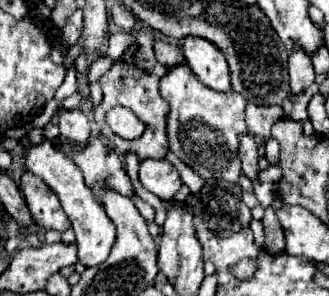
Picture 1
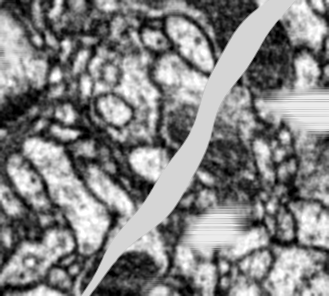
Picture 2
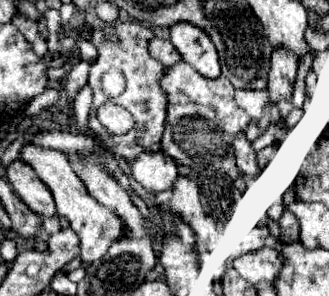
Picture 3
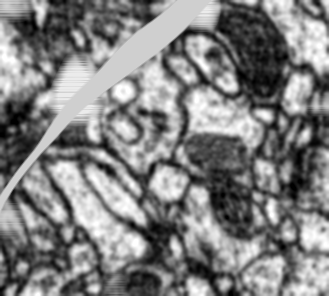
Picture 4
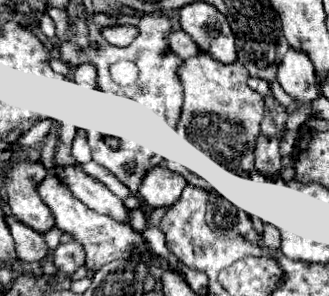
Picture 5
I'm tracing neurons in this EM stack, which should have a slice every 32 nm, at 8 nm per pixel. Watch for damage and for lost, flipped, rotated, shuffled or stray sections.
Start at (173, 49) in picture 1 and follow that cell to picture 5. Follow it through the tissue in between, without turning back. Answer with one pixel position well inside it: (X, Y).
(181, 44)

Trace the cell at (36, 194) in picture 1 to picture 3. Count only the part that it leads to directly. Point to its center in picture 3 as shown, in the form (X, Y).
(25, 183)

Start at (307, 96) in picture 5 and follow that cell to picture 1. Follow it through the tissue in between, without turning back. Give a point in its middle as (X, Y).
(301, 71)

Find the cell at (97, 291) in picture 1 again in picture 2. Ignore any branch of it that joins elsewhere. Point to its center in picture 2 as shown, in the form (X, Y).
(110, 281)

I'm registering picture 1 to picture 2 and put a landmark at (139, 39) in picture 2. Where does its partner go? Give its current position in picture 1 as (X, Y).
(153, 56)

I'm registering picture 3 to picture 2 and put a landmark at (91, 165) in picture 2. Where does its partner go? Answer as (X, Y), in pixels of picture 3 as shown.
(96, 173)

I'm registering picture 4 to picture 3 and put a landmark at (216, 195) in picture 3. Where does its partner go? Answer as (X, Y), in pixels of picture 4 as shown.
(232, 205)

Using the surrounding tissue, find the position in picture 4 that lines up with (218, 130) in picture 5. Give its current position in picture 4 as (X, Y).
(219, 150)

